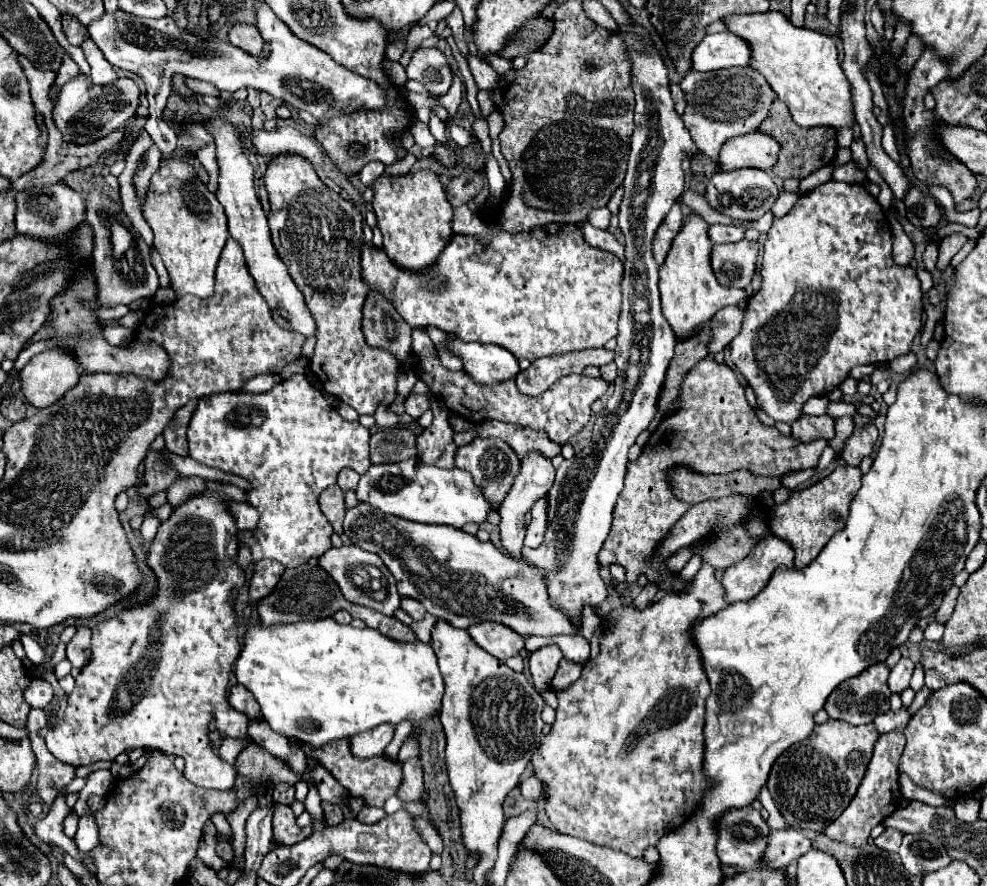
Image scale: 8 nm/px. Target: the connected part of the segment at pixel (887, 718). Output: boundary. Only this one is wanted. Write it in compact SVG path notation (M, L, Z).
M903 707L899 711L887 711L885 715L877 716L874 725L880 734L887 733L887 731L903 731L903 727L907 727L909 719L911 719L911 715Z

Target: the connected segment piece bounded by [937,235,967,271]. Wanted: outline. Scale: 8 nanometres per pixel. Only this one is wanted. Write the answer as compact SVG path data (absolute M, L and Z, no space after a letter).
M951 235L939 243L939 259L937 259L937 269L945 271L947 265L951 263L951 257L961 249L961 245L967 241L963 235Z

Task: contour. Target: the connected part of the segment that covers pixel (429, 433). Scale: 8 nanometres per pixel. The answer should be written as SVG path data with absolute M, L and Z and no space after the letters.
M435 399L433 401L433 423L417 435L417 457L419 461L443 469L455 467L457 445L453 443L453 429L449 427L449 409Z

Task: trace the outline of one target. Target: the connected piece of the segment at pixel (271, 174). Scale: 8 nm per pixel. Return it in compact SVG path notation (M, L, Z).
M283 153L269 161L263 175L265 189L269 193L269 229L273 245L287 265L291 279L303 293L309 313L317 325L317 345L311 357L311 371L319 377L325 393L335 395L343 403L351 405L359 415L373 415L379 405L389 407L395 399L399 363L387 351L375 351L367 347L361 333L361 309L369 287L361 279L361 245L363 245L363 217L357 207L345 201L339 193L331 191L315 173L315 167L301 155Z

